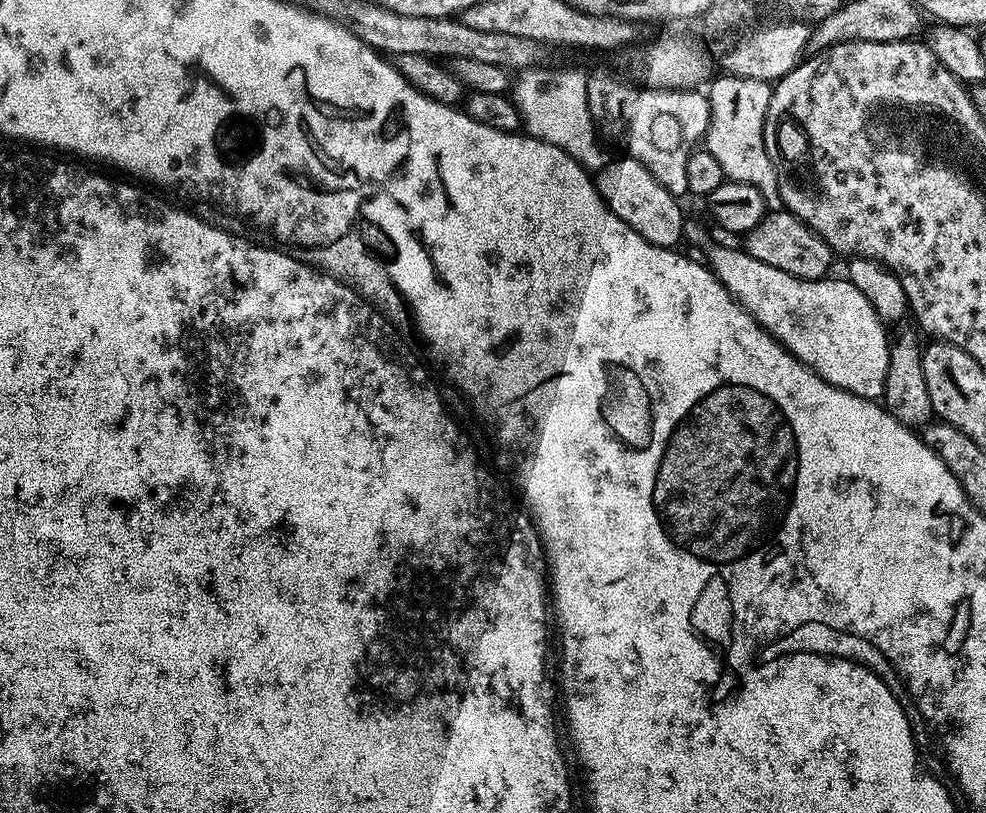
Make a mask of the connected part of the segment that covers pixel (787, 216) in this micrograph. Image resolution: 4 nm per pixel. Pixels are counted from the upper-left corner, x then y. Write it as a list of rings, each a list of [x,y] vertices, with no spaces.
[[[776,210],[765,217],[752,232],[747,233],[746,252],[754,259],[764,262],[788,275],[804,280],[823,280],[832,268],[832,247],[813,228],[808,228],[800,219],[787,210]]]

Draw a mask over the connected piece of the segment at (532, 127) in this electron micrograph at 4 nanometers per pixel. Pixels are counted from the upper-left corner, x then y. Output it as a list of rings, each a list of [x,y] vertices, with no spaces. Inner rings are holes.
[[[543,66],[527,69],[521,73],[521,76],[522,79],[515,81],[512,96],[516,108],[522,115],[523,131],[535,140],[558,146],[566,154],[570,154],[570,158],[574,158],[582,167],[588,169],[589,173],[595,174],[605,168],[610,162],[610,156],[604,153],[604,148],[600,145],[600,136],[596,133],[598,124],[593,120],[588,105],[588,76],[580,72],[555,72],[554,69],[543,68]]]

